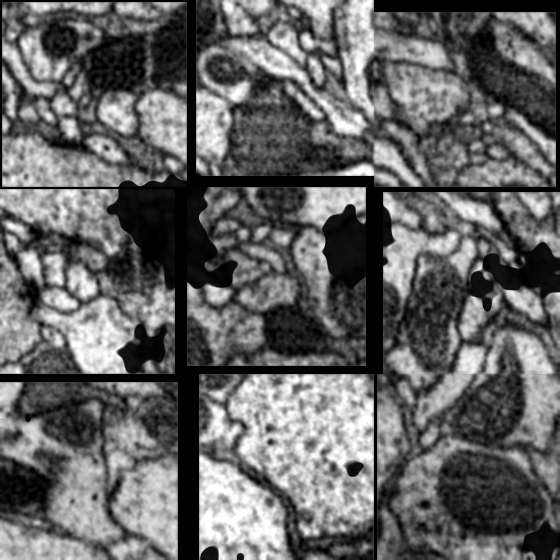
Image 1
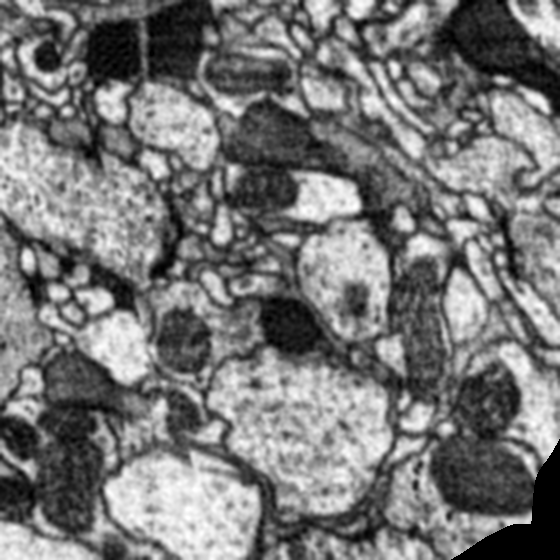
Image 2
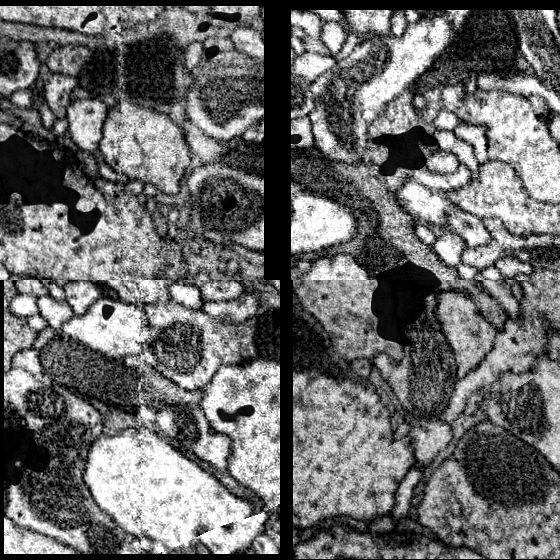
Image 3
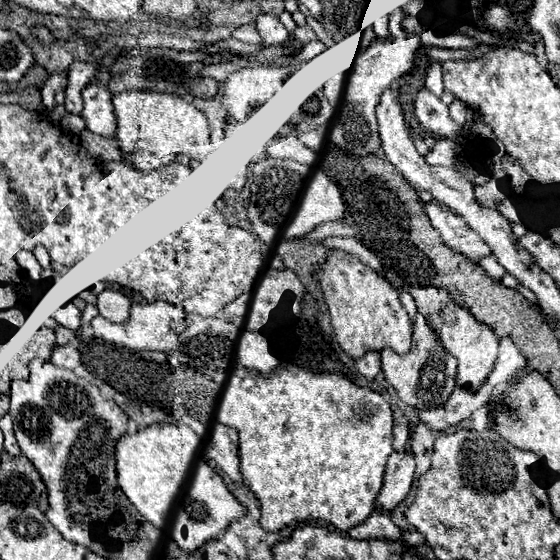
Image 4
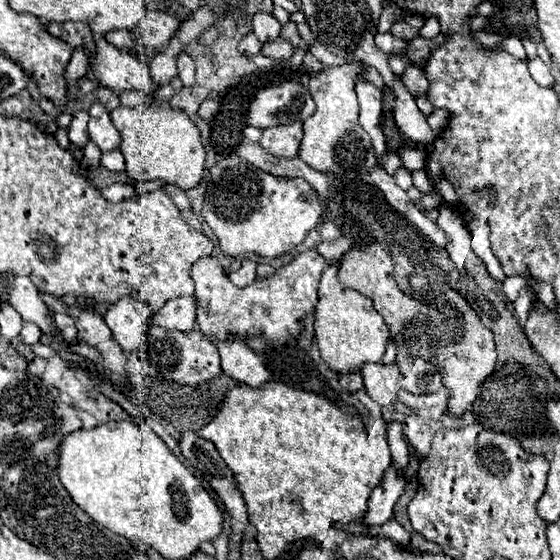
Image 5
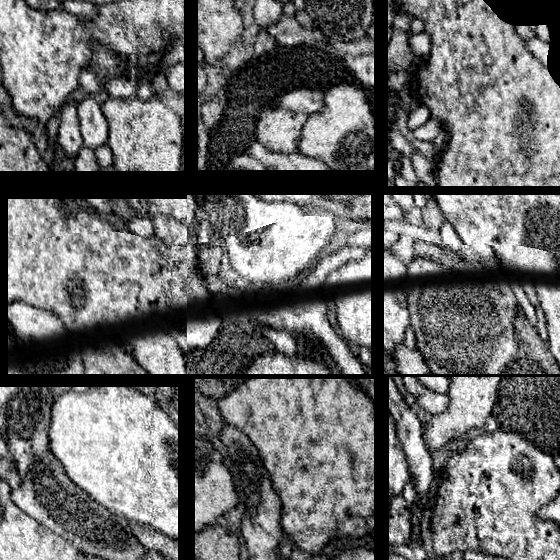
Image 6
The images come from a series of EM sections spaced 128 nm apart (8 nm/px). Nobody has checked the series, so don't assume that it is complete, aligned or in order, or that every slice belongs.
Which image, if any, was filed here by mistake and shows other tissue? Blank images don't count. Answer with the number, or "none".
none

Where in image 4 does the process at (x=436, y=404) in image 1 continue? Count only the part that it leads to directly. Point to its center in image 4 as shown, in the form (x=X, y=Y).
(x=400, y=470)

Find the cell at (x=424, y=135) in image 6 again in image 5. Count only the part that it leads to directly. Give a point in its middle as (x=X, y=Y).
(x=439, y=120)

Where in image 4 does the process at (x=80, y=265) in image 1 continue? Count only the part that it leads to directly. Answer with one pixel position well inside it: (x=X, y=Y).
(x=113, y=305)

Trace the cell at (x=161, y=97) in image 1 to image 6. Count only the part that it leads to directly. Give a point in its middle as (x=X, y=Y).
(x=146, y=140)

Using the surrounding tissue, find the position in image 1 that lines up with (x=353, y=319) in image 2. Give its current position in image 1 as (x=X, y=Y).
(x=349, y=321)

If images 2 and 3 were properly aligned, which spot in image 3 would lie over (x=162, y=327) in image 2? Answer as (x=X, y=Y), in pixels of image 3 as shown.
(x=159, y=336)

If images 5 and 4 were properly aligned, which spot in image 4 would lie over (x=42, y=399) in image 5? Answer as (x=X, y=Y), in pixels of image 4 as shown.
(x=72, y=389)

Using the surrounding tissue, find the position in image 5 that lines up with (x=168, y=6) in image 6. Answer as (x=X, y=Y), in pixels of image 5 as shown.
(x=177, y=21)

